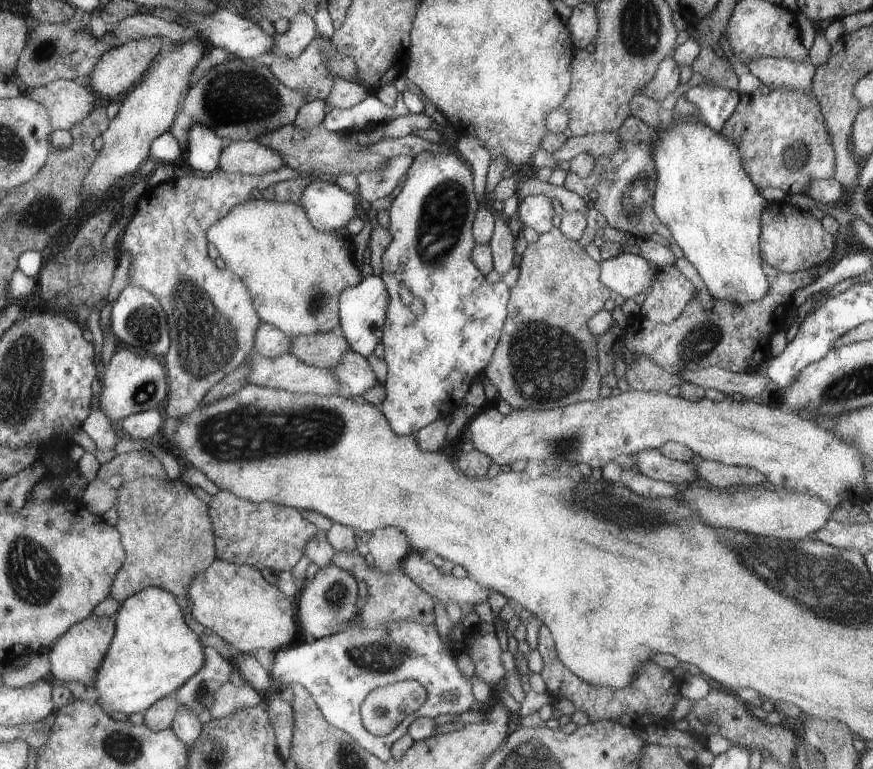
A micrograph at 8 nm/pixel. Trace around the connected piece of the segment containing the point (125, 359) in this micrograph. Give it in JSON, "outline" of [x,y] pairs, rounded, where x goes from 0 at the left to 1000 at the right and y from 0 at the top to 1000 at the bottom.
{"outline":[[[136,453],[125,466],[123,479],[118,484],[118,499],[109,510],[109,518],[104,520],[104,531],[116,531],[125,546],[141,546],[152,538],[162,538],[168,533],[180,533],[180,528],[187,528],[194,515],[194,494],[191,481],[180,471],[180,466],[173,463],[159,463],[155,455]]]}

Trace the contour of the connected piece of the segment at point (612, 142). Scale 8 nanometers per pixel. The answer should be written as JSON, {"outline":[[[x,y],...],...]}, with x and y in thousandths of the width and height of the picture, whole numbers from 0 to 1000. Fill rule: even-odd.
{"outline":[[[698,172],[698,174],[675,174],[666,179],[652,179],[643,195],[633,198],[633,205],[638,213],[643,211],[654,211],[663,200],[677,200],[682,208],[693,203],[702,203],[709,192],[709,172]]]}

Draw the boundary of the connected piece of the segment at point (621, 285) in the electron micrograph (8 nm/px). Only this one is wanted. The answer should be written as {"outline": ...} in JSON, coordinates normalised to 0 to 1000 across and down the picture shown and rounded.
{"outline":[[[709,330],[688,341],[686,367],[695,372],[702,382],[725,388],[732,380],[739,380],[750,362],[750,349],[734,333]]]}

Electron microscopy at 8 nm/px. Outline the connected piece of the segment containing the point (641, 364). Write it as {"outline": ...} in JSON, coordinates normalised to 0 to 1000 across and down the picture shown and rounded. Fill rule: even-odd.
{"outline":[[[727,463],[727,471],[718,479],[716,494],[723,510],[764,510],[769,502],[780,502],[780,489],[764,486],[741,463]]]}

